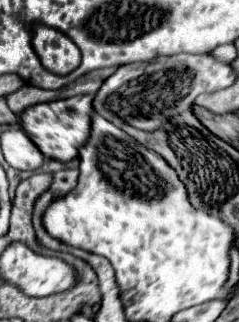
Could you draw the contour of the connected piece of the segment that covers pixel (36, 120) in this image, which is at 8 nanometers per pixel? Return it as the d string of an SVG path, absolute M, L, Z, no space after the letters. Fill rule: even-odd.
M74 96L66 100L34 104L20 114L20 128L36 144L36 148L50 160L70 162L78 156L78 150L86 144L90 136L90 112L94 96Z

